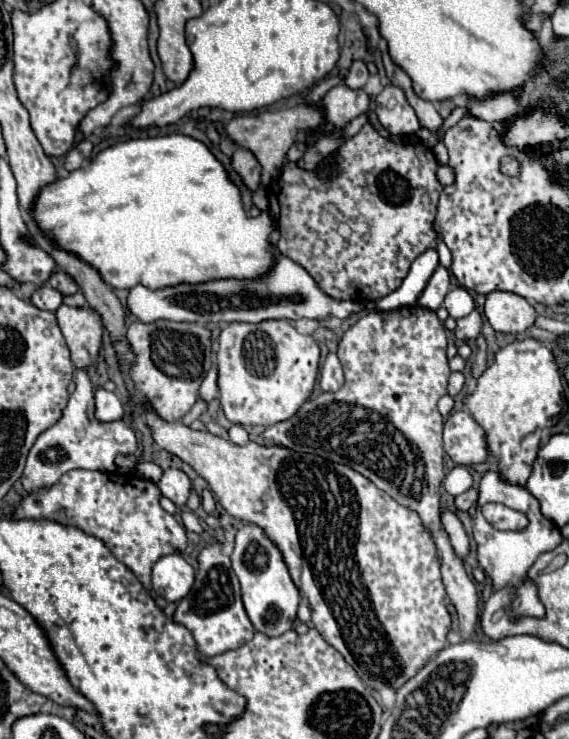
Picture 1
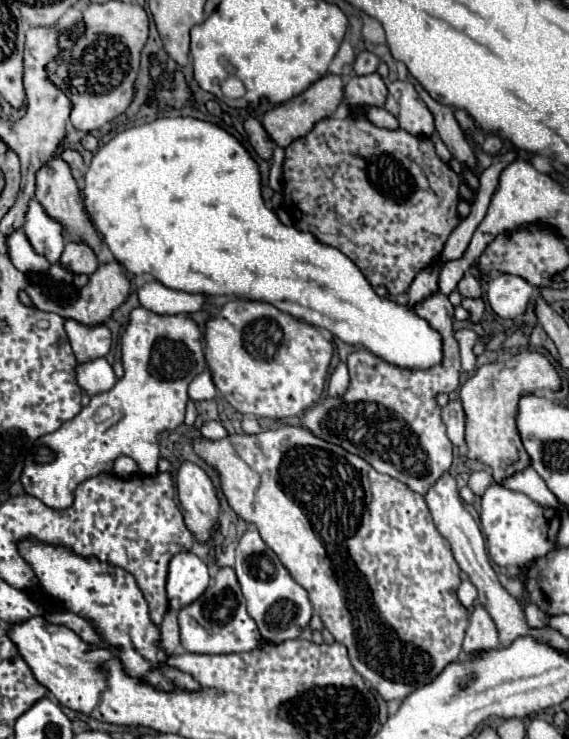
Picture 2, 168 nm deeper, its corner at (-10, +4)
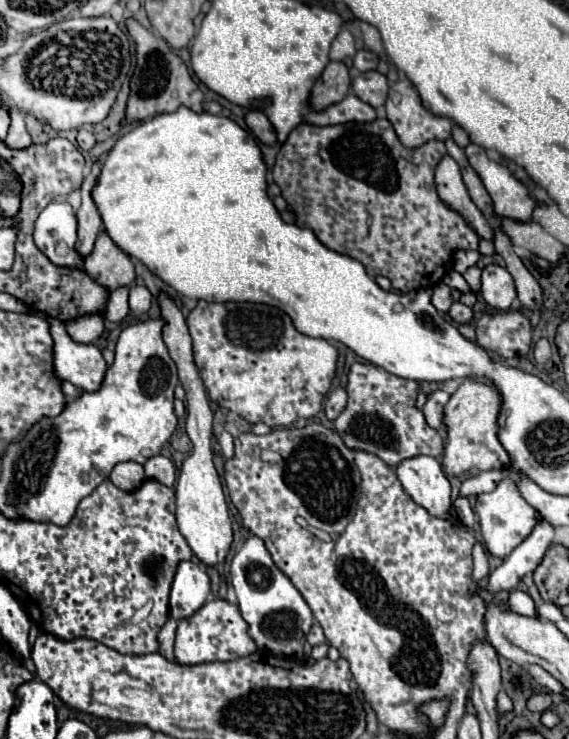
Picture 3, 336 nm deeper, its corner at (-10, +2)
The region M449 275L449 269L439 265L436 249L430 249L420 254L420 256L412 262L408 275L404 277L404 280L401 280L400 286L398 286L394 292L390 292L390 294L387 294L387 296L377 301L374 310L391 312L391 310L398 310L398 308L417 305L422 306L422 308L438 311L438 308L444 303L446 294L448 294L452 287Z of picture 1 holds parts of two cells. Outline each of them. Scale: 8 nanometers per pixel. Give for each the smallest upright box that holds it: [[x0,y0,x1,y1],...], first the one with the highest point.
[[375,249,439,312],[417,265,452,311]]

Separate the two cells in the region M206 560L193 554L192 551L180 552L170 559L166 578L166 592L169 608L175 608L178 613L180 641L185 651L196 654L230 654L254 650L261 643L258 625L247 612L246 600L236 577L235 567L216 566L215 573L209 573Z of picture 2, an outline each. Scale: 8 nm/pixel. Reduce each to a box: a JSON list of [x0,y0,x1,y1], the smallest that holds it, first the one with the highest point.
[[165,551,212,611],[178,566,261,654]]

